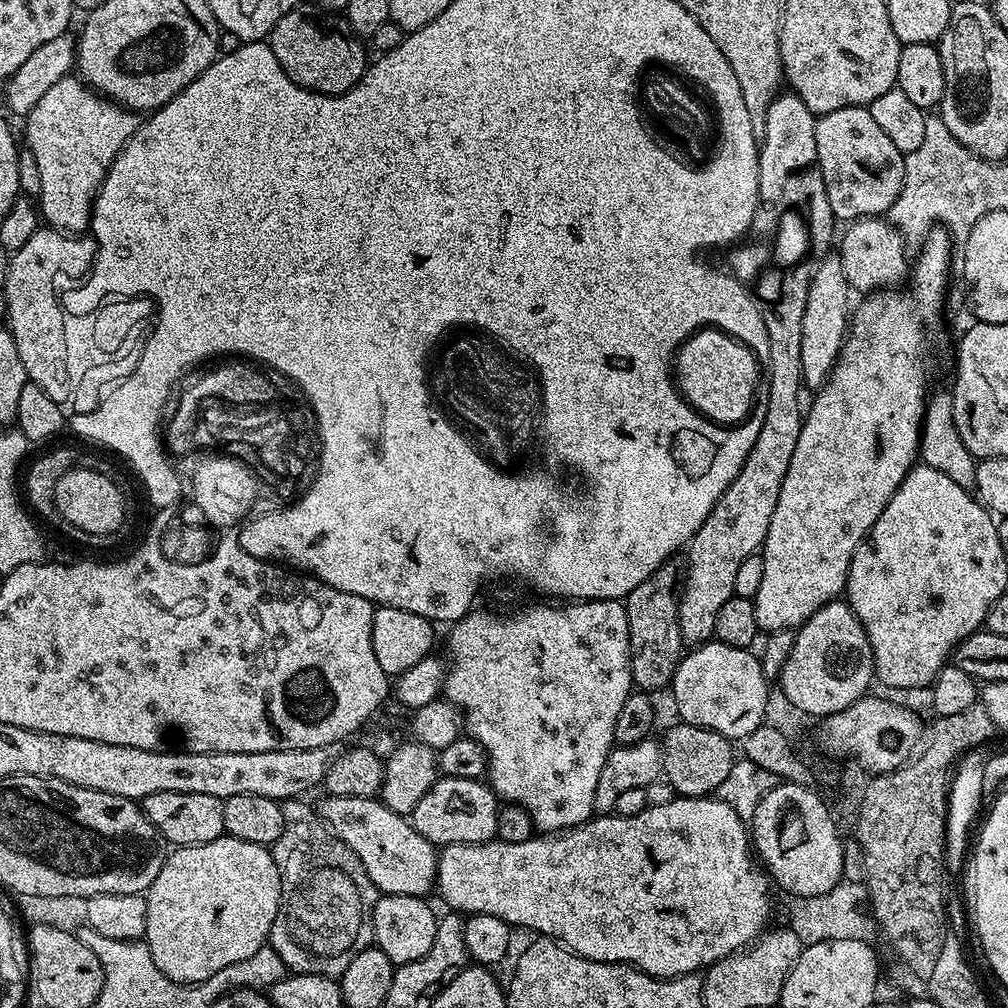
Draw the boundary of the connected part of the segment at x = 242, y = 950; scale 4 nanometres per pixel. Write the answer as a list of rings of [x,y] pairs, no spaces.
[[[222,835],[214,842],[189,848],[177,847],[167,853],[158,878],[146,893],[146,930],[143,939],[154,958],[154,966],[179,984],[201,984],[218,970],[250,958],[268,944],[268,935],[280,905],[280,875],[271,851],[263,844],[242,842]]]

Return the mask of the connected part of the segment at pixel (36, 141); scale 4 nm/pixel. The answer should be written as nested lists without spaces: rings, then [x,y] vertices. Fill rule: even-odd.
[[[84,86],[79,87],[72,93],[60,92],[61,90],[56,88],[46,90],[46,95],[38,101],[38,106],[34,106],[34,110],[30,110],[26,117],[26,148],[32,152],[38,164],[38,178],[42,182],[38,211],[47,227],[69,234],[84,234],[89,231],[92,222],[92,202],[96,199],[100,183],[106,178],[108,167],[112,165],[114,158],[138,127],[137,113],[113,106],[107,99],[98,98],[95,91]]]

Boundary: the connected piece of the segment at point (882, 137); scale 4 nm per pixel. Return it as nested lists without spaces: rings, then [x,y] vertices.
[[[857,106],[855,108],[839,108],[833,112],[827,112],[825,116],[819,117],[816,122],[816,129],[814,130],[814,138],[816,139],[816,149],[818,150],[817,164],[820,166],[820,173],[824,179],[826,186],[826,198],[830,202],[830,210],[833,217],[837,221],[851,222],[853,220],[863,220],[866,216],[883,217],[892,207],[898,198],[898,194],[904,185],[904,158],[905,153],[898,150],[898,146],[894,146],[894,142],[890,142],[890,138],[886,138],[886,134],[878,126],[878,122],[874,122],[874,118],[870,115],[867,107]]]

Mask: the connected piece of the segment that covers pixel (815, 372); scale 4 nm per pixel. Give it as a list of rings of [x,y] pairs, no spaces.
[[[829,254],[821,260],[814,270],[806,298],[806,314],[802,314],[802,374],[805,389],[818,390],[828,381],[832,367],[844,345],[850,327],[850,304],[848,308],[848,279],[846,270],[842,270],[839,255]]]

